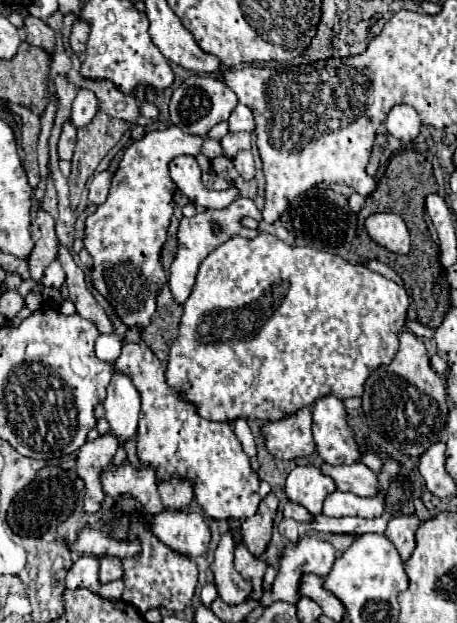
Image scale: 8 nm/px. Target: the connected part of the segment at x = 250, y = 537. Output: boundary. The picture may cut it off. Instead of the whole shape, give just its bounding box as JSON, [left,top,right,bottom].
[241,492,277,556]

